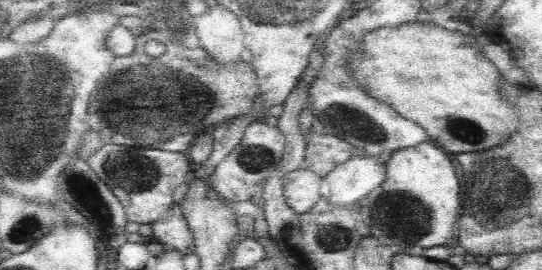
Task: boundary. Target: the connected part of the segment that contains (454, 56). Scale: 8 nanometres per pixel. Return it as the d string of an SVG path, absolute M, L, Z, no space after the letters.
M431 21L383 27L363 37L361 55L351 63L351 69L365 93L391 105L401 117L421 125L429 133L429 141L435 141L435 145L449 153L485 153L487 149L507 143L521 125L517 109L503 99L503 91L507 91L509 85L499 75L497 67L483 55L473 33L463 35L447 31Z

